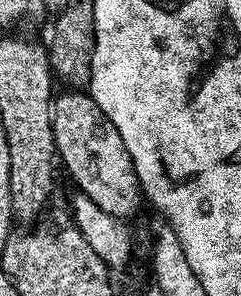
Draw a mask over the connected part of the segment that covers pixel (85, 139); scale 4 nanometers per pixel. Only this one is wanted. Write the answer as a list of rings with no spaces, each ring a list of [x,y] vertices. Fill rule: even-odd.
[[[71,88],[57,93],[52,104],[52,135],[56,137],[56,153],[59,163],[68,169],[77,191],[85,194],[108,212],[110,216],[131,220],[140,210],[142,191],[130,152],[118,133],[110,124],[110,116],[98,108],[98,104],[87,92]]]

